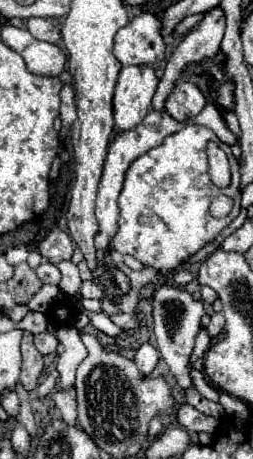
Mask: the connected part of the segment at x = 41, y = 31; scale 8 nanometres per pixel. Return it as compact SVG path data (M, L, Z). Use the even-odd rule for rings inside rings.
M31 17L31 19L27 19L27 29L35 39L41 39L41 41L47 41L47 43L57 43L61 39L59 29L49 19Z

